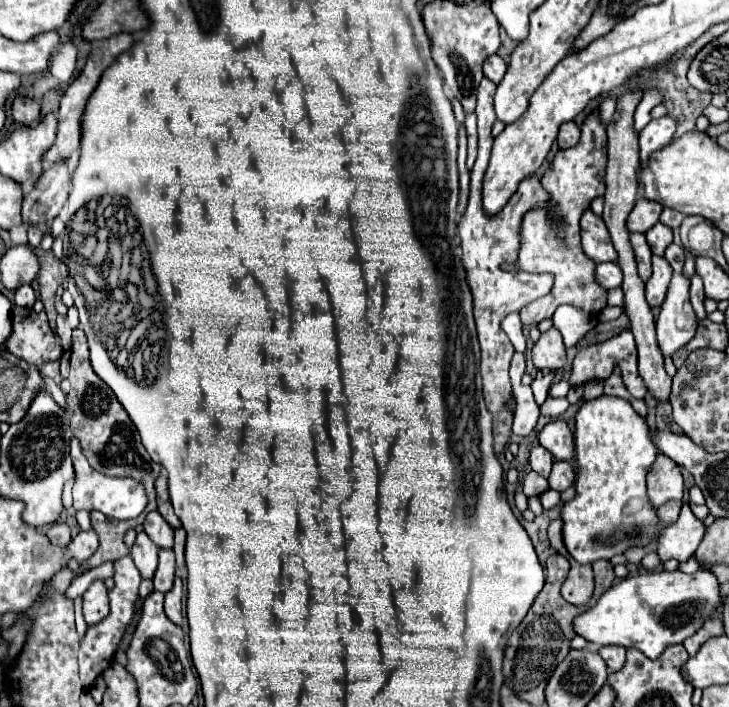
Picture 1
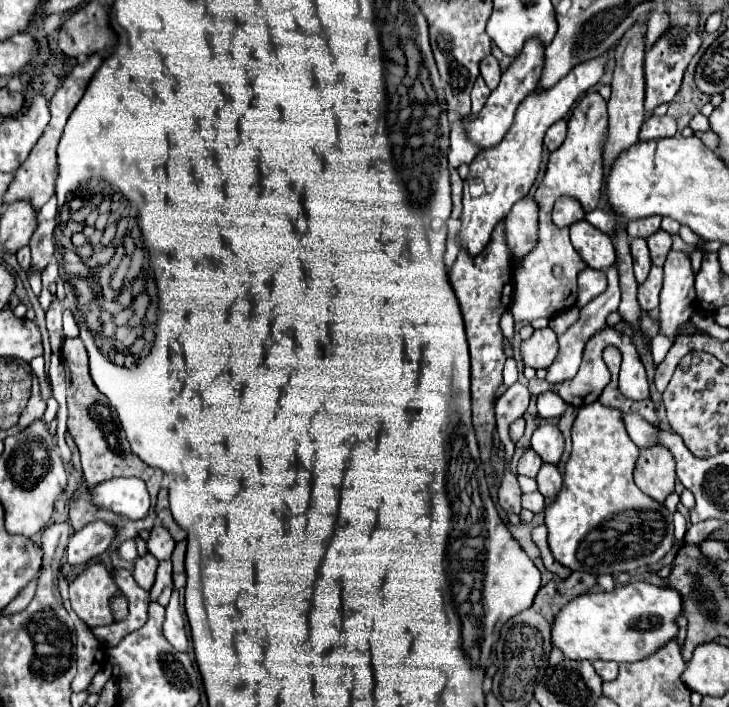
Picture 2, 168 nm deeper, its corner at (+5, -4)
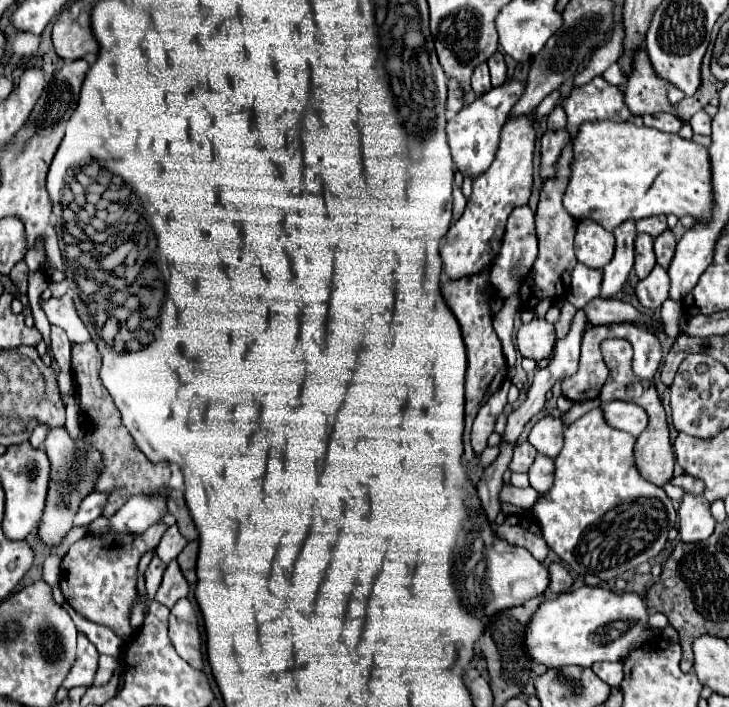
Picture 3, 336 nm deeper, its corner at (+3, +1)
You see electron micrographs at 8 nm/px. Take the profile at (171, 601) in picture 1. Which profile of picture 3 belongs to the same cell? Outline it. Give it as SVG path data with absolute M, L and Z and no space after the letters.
M179 599L169 615L169 639L175 651L195 669L203 669L197 615L187 599Z

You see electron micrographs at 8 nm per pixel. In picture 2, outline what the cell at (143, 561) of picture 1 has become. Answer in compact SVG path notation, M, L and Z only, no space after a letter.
M145 554L145 556L137 558L135 570L133 570L133 578L135 578L135 582L143 590L151 590L151 586L155 582L155 570L157 570L157 566L159 566L159 562L151 554Z

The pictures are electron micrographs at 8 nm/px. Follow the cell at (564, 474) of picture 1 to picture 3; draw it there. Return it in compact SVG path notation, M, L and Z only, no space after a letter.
M537 455L535 463L529 469L531 487L543 495L543 493L547 493L551 489L553 479L555 479L555 463L553 463L553 459L549 459L545 455Z

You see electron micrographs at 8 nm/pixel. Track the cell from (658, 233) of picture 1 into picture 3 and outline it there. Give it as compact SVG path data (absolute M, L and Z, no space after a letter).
M669 229L663 231L661 237L655 237L655 255L657 255L657 263L667 269L671 259L673 259L673 253L675 253L675 237Z

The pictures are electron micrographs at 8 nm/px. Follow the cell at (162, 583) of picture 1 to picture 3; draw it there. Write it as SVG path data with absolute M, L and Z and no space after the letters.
M171 561L167 565L167 569L165 569L161 587L157 589L157 595L155 595L155 601L163 603L165 607L171 609L177 599L181 599L181 597L187 595L187 591L189 591L189 585L187 585L185 577L181 575L177 561Z

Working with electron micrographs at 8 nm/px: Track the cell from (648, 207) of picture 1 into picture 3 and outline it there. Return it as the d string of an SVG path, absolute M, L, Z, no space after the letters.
M655 215L649 219L639 219L635 225L637 225L637 233L649 233L651 237L657 237L667 229L667 219L665 215Z

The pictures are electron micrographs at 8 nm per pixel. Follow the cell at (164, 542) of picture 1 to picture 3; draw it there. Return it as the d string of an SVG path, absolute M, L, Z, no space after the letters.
M171 525L171 527L165 531L165 535L161 537L161 541L159 541L157 549L155 549L155 555L157 555L161 561L169 563L171 559L175 559L175 557L183 551L185 545L187 545L187 539L179 533L177 525Z

